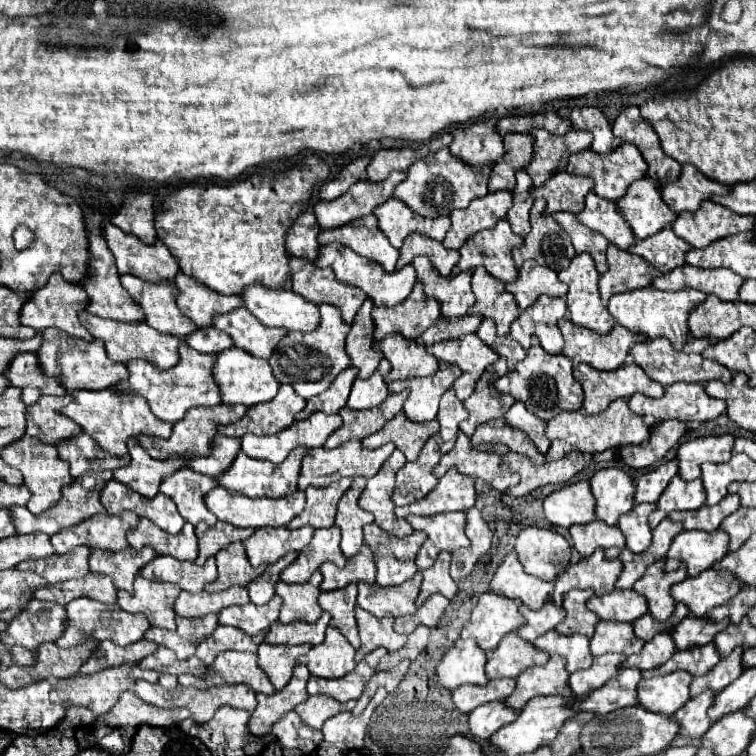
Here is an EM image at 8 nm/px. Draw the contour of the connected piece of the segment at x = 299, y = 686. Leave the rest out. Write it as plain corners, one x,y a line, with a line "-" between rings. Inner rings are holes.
297,665
291,681
281,691
275,691
273,695
257,693
257,707
251,713
249,731
257,737
267,735
271,731
273,723
277,723
283,717
283,713
295,709
301,701
305,701
309,697
305,691
307,679
309,679
307,667

